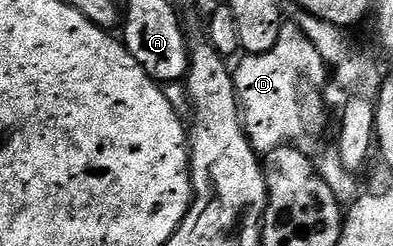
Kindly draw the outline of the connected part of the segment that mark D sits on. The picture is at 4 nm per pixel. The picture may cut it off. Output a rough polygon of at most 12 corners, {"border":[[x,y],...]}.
{"border":[[294,22],[232,68],[247,137],[299,149],[342,208],[358,176],[325,140],[319,50]]}

